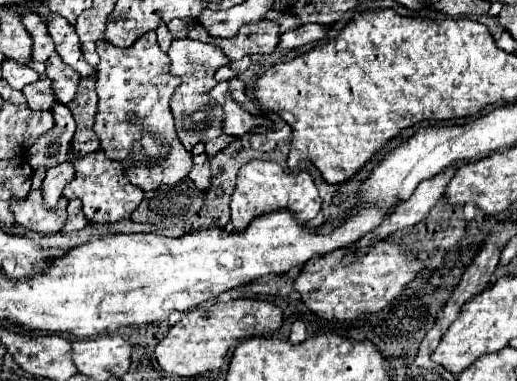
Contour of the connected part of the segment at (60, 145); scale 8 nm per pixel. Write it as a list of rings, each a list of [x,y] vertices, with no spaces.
[[[56,103],[52,107],[52,113],[56,125],[28,149],[28,163],[32,165],[32,169],[50,169],[66,161],[66,153],[76,131],[76,121],[72,117],[72,111],[64,103]]]

